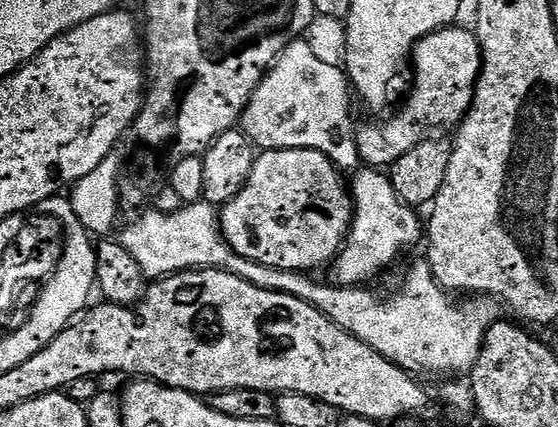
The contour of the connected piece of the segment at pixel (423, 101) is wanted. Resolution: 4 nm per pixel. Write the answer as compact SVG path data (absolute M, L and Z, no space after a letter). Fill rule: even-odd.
M451 25L425 35L414 47L412 71L414 67L414 88L406 99L406 104L399 109L398 115L391 117L387 123L366 123L357 128L359 157L370 169L389 169L400 157L407 155L416 145L420 145L437 127L457 128L474 100L474 90L482 72L482 50L478 44L478 36L473 30L465 31L459 25Z

